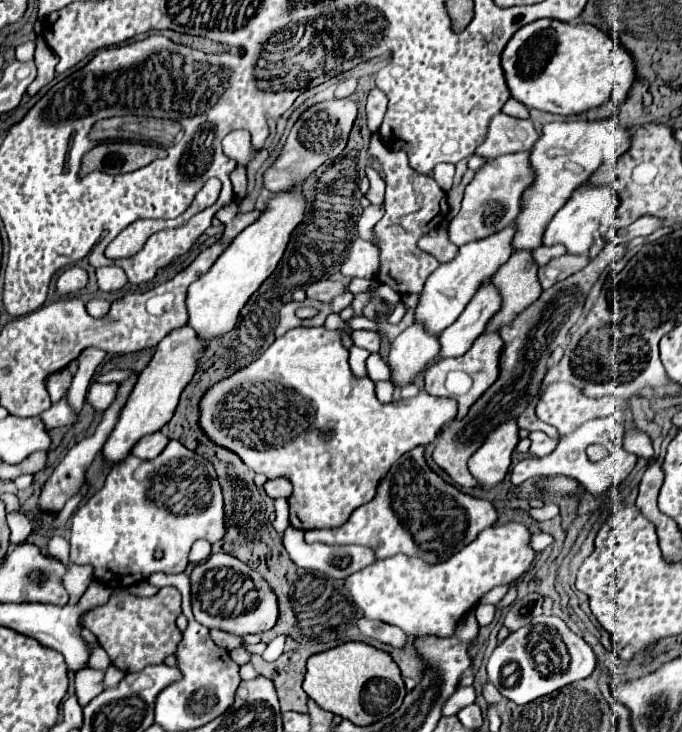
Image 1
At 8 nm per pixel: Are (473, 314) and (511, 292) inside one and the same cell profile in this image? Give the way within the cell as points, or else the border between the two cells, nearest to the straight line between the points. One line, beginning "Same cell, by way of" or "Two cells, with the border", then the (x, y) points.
Two cells, with the border (485, 332), (490, 320), (502, 309), (503, 304), (502, 295), (492, 281)

